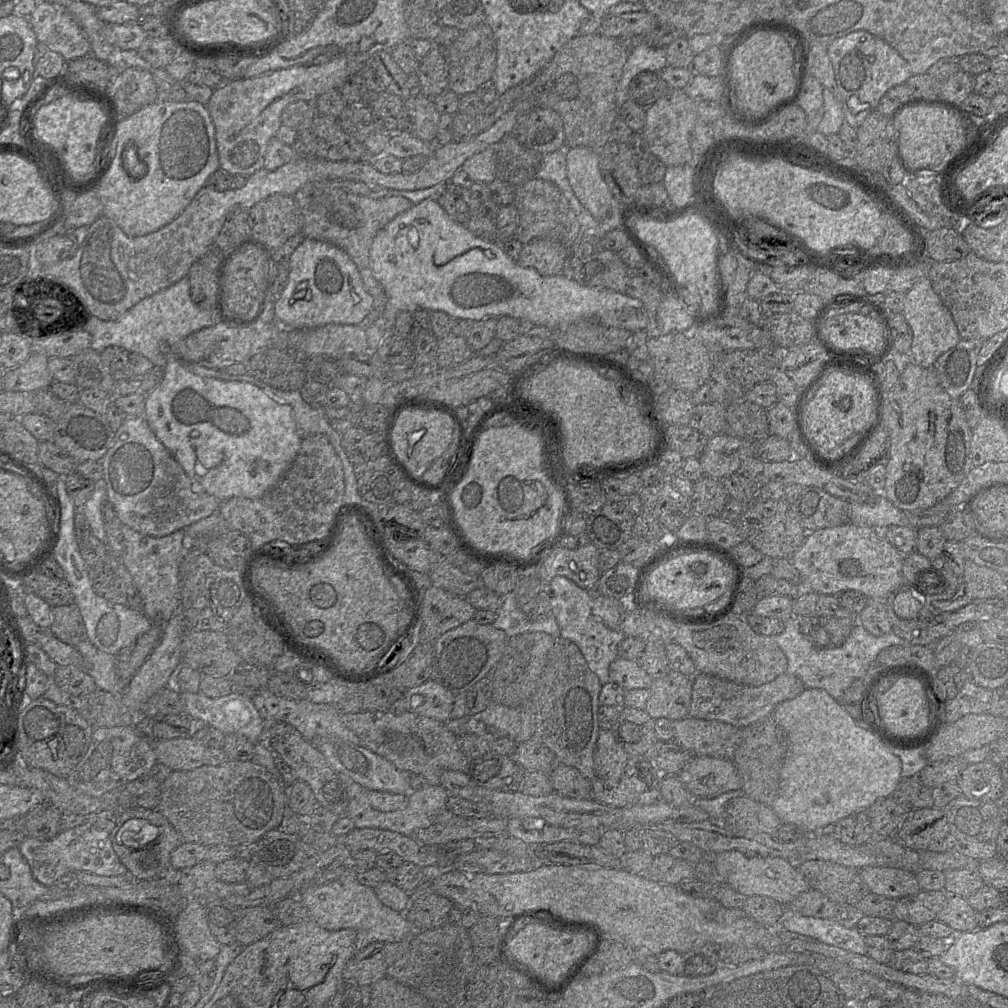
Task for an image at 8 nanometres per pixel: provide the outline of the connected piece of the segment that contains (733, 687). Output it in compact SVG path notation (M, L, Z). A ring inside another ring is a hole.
M783 673L761 686L741 685L712 675L696 674L693 677L692 698L687 717L716 720L745 728L772 714L778 704L794 699L805 689L804 683L799 678L788 673Z

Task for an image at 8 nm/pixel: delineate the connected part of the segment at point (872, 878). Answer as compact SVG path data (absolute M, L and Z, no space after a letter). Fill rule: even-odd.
M865 867L860 870L860 877L867 892L896 900L920 891L916 874L899 868Z

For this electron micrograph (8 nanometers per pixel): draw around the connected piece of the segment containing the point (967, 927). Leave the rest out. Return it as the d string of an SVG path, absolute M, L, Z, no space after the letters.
M948 895L937 919L950 926L954 933L970 932L979 928L978 913L966 898L959 895Z

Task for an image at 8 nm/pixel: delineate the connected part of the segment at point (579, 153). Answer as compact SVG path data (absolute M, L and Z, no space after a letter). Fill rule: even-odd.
M578 146L565 148L565 155L568 180L576 197L596 220L606 219L613 195L601 173L598 150Z

